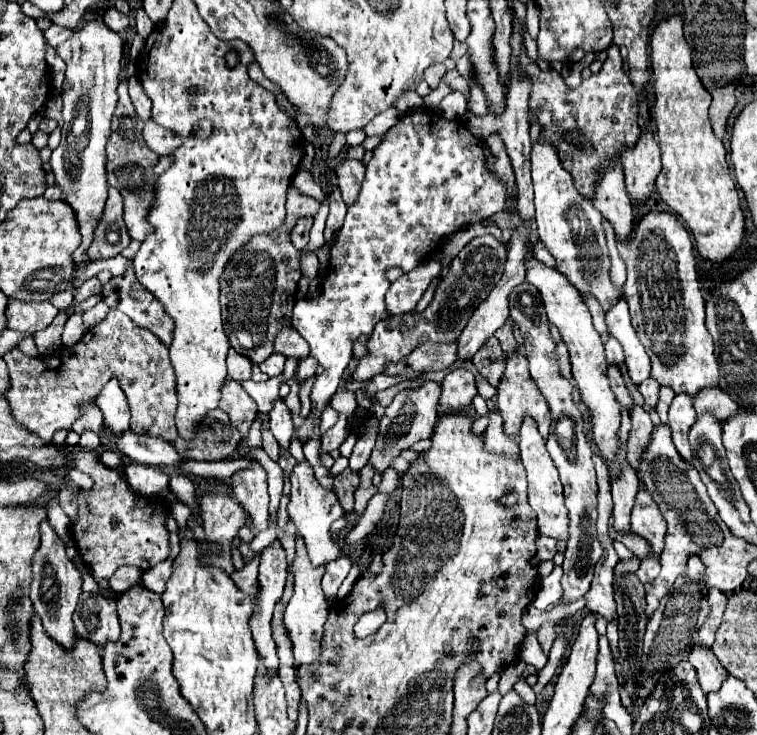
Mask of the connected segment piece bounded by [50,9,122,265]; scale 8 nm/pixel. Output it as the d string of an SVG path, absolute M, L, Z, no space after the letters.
M104 9L92 11L92 19L78 29L68 41L60 43L56 47L56 53L66 61L66 79L64 79L64 91L62 91L62 117L64 117L64 127L62 127L62 141L60 145L52 151L52 171L56 177L56 183L62 187L62 201L66 201L78 217L80 223L80 233L82 233L82 245L74 251L74 261L80 265L86 259L86 249L92 241L92 233L98 221L98 215L104 209L104 201L108 197L108 183L106 183L106 141L110 135L110 119L112 111L118 103L118 83L120 83L120 59L122 59L122 39L118 33L114 33L110 27L106 27L104 19Z

